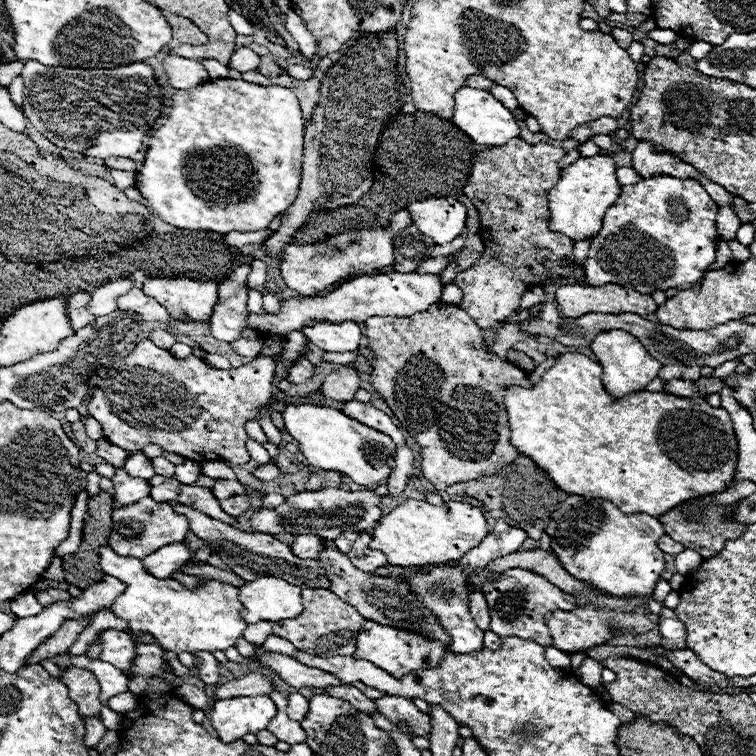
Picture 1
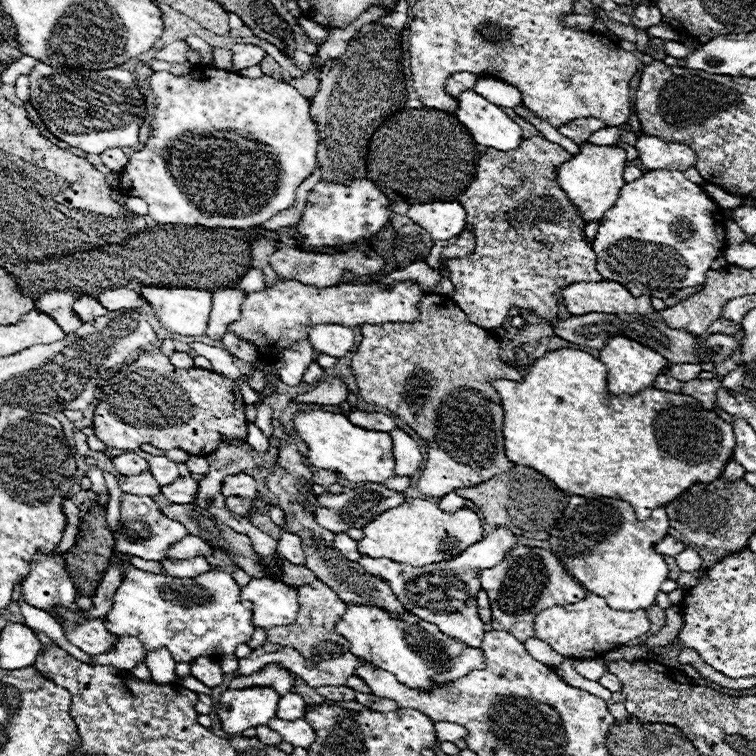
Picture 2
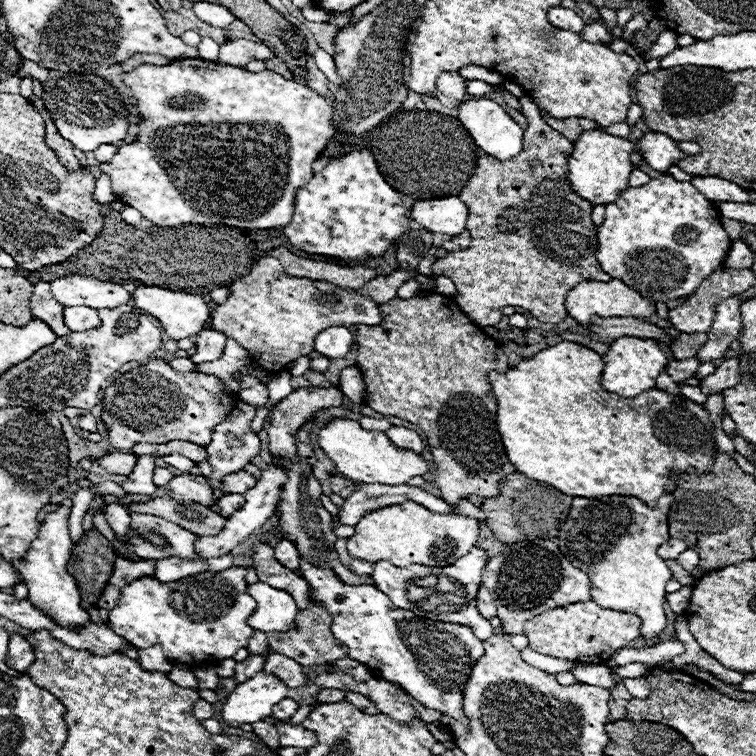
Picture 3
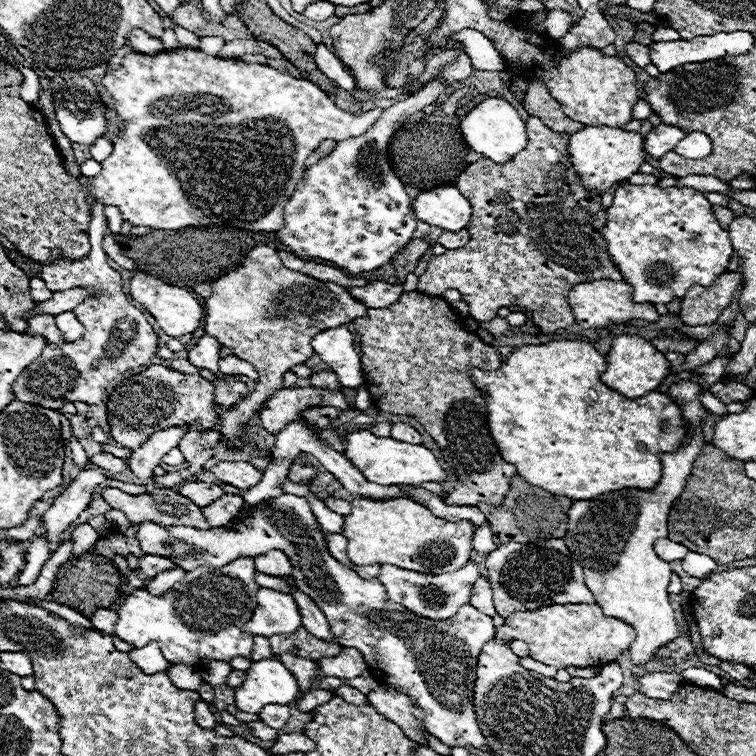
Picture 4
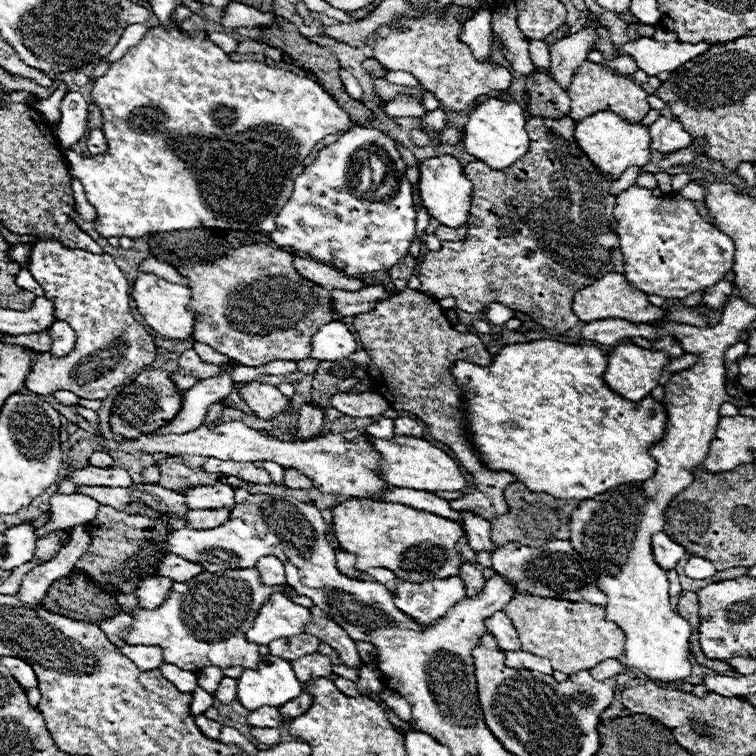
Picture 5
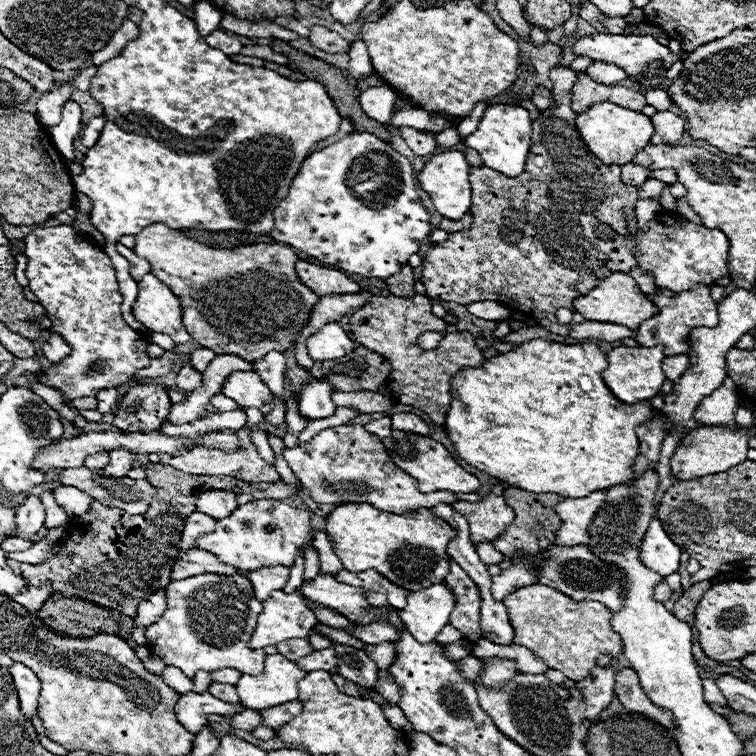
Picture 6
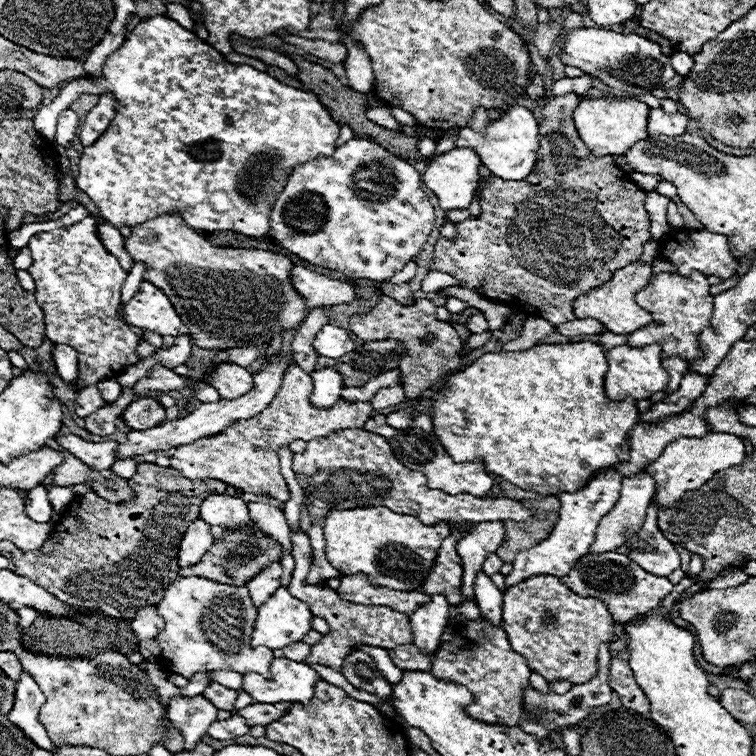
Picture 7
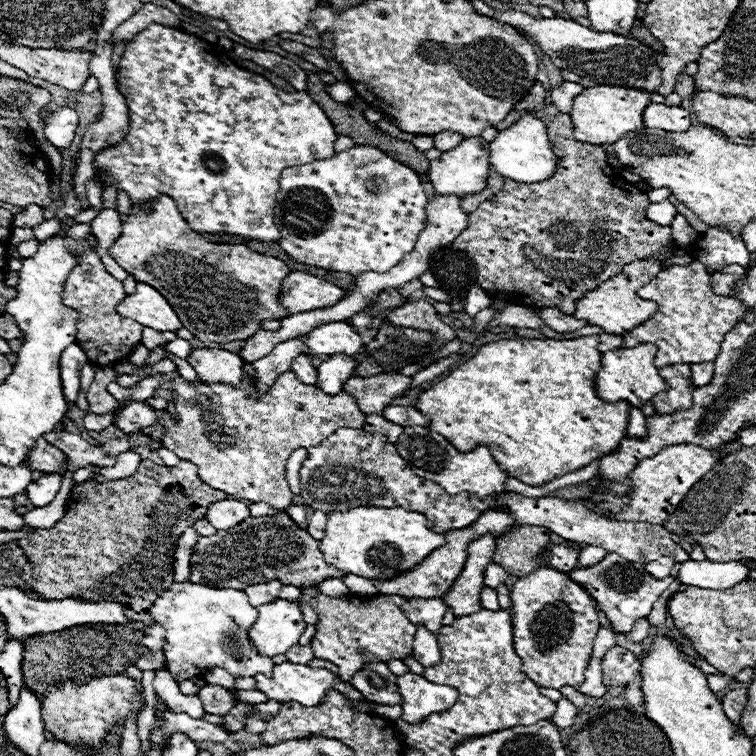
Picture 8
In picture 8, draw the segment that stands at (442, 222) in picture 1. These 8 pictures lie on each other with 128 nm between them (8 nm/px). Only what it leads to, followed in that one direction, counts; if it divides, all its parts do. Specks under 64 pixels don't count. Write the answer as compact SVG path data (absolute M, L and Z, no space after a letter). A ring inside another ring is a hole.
M464 138L462 144L458 144L456 148L442 152L442 156L438 160L430 162L430 170L428 170L428 178L434 186L436 194L476 194L480 190L484 190L486 180L488 180L488 172L490 172L490 152L488 152L488 142L484 138Z

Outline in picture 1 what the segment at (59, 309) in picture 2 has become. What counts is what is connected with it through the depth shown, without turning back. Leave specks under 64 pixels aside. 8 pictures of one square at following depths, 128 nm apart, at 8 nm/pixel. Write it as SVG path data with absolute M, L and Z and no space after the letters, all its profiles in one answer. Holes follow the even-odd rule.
M78 292L78 294L68 296L66 316L68 316L70 324L72 324L72 330L80 330L80 328L88 326L92 320L96 320L96 316L92 316L92 314L86 310L88 296L90 296L90 292Z

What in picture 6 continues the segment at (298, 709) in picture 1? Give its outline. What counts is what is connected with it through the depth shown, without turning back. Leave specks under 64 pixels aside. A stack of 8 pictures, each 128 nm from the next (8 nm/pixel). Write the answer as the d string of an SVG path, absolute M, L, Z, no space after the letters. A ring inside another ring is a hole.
M244 710L242 714L234 714L232 716L230 726L232 728L238 728L238 730L252 732L256 726L260 726L260 716L256 712L252 712L252 710Z

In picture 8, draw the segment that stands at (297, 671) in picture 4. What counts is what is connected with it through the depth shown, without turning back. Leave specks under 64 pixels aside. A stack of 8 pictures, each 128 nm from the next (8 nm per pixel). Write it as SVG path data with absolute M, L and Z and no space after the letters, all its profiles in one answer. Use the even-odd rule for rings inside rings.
M305 505L289 506L286 509L286 512L293 519L293 521L298 524L298 526L304 529L307 528ZM324 594L312 598L310 606L318 614L316 634L310 642L314 656L334 662L340 668L340 678L346 682L350 682L358 670L374 660L388 662L412 656L416 626L410 624L406 614L402 612L402 604L406 602L408 598L392 594L376 594L368 600L360 600L354 596L330 598Z

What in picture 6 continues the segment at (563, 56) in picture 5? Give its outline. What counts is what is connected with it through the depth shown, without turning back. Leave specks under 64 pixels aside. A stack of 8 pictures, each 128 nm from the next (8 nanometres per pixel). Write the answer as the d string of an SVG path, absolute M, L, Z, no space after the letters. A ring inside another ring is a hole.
M556 66L550 72L554 84L552 96L554 106L544 110L538 120L560 120L560 122L532 122L532 152L524 176L508 178L492 172L492 168L470 168L472 184L472 216L474 222L470 230L452 232L444 242L430 242L428 254L422 264L422 284L426 286L426 296L432 300L446 300L456 304L468 304L478 300L496 300L510 310L520 310L538 320L546 330L568 336L570 326L582 322L580 314L574 314L568 326L558 324L558 308L572 310L576 296L588 294L600 280L612 272L630 272L636 266L636 218L634 208L638 202L636 186L624 184L620 180L620 166L604 164L594 158L586 148L574 126L574 110L570 108L572 86L576 82L576 72L570 68Z

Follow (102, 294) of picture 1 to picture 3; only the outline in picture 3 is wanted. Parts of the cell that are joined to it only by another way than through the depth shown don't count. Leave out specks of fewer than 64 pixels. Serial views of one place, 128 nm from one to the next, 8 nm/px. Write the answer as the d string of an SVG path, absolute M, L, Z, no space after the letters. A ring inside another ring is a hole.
M86 306L64 308L64 324L72 332L84 332L88 328L96 328L98 314L96 314L94 308L86 308Z

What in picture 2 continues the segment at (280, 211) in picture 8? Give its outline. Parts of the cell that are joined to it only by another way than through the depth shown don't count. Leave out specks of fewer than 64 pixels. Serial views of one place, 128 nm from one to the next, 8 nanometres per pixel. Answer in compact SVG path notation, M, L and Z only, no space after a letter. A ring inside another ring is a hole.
M456 72L456 74L452 74L452 76L446 80L446 84L444 84L446 94L450 94L454 100L458 100L458 96L460 96L462 92L474 88L476 80L478 80L476 74L470 74L470 72ZM368 176L352 178L348 184L318 182L308 192L302 218L296 224L296 238L310 248L342 248L364 242L382 232L392 218L392 204Z

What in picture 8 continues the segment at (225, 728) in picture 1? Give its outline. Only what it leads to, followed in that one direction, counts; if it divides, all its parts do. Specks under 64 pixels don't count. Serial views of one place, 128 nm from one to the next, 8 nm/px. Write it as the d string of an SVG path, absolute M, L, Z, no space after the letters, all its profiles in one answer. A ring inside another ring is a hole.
M284 662L284 664L274 666L274 676L272 678L266 678L266 676L254 676L254 678L256 678L258 690L264 692L268 698L278 700L278 702L290 702L292 700L292 702L300 702L304 706L318 706L318 704L322 704L326 700L328 690L336 690L344 698L356 700L356 688L350 682L338 680L336 674L326 670L326 668L310 668L310 666Z

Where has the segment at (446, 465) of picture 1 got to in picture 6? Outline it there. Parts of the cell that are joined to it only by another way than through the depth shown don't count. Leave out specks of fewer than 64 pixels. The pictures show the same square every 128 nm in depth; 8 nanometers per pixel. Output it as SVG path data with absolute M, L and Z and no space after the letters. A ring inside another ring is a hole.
M416 294L412 300L408 298L398 298L398 296L374 296L370 300L370 304L366 304L364 308L360 308L358 312L354 312L350 316L350 332L356 336L356 342L360 342L362 346L378 352L380 356L384 356L390 364L392 364L392 372L388 374L388 382L386 386L392 388L394 396L398 398L400 404L410 404L416 406L420 410L424 410L436 424L444 424L446 418L446 410L450 406L450 378L454 374L458 374L462 368L478 368L484 362L482 352L476 346L476 340L470 332L454 332L454 334L444 334L442 342L438 344L436 350L422 350L416 344L416 338L426 332L426 330L436 330L436 332L444 332L446 330L446 322L442 318L436 318L432 314L432 300L426 296ZM492 486L492 492L480 502L460 502L454 506L454 510L466 516L470 524L470 540L474 548L482 542L494 542L514 520L514 510L504 502L502 494L502 486Z

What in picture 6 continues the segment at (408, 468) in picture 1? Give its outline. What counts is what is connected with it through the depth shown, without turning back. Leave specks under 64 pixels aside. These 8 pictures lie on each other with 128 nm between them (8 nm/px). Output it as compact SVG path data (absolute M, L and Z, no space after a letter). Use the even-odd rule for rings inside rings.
M394 414L392 418L392 430L404 430L404 432L416 432L416 434L430 434L428 424L416 416L416 414Z

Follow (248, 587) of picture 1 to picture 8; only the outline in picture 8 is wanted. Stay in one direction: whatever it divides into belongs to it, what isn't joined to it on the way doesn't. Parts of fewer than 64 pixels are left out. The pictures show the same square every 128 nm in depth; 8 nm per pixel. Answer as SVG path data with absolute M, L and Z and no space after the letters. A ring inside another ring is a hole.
M276 600L258 608L258 618L248 634L260 656L274 658L296 646L304 628L306 622L302 620L300 604Z

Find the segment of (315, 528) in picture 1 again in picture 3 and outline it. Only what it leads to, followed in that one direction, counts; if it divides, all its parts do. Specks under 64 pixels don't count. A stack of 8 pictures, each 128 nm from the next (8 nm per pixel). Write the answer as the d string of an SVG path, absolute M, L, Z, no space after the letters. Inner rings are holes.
M360 484L358 490L346 498L344 508L338 514L338 520L342 524L354 526L364 512L400 504L404 500L412 500L416 504L422 504L430 512L440 512L440 514L452 514L452 506L446 504L440 496L434 496L418 486L408 486L408 484L398 484L396 488L388 488L386 484Z

